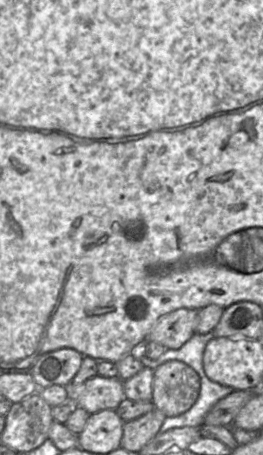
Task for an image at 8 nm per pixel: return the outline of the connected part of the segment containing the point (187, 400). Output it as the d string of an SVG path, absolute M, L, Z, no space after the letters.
M167 361L154 370L152 403L166 417L174 417L188 411L200 393L200 378L181 361Z

